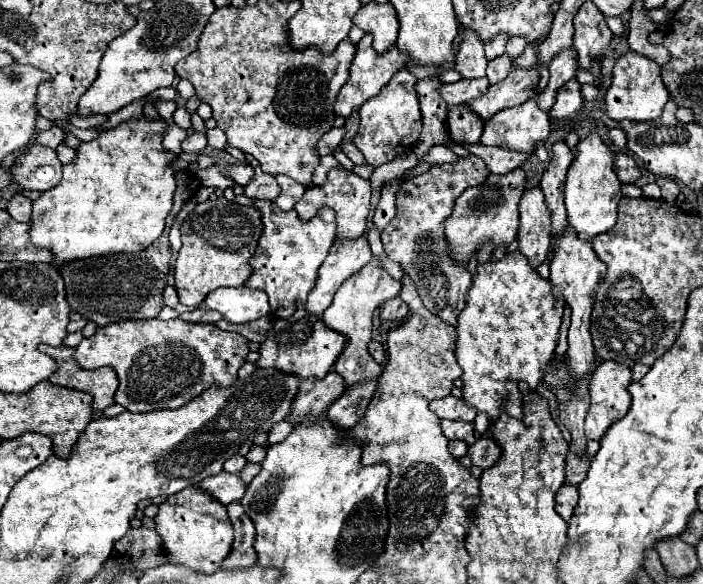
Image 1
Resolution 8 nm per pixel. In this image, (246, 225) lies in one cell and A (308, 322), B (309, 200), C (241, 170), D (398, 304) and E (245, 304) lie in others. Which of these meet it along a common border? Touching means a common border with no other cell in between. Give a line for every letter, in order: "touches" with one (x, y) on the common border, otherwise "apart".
A: apart
B: apart
C: apart
D: apart
E: touches (219, 288)

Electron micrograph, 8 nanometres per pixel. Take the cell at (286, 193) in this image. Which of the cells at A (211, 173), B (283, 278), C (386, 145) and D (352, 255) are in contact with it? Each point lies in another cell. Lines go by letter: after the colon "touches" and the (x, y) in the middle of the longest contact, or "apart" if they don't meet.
A: apart
B: touches (280, 209)
C: apart
D: apart

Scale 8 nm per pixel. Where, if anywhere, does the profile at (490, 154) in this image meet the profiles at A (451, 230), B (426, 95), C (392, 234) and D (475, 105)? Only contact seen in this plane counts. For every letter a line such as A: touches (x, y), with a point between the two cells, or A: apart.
A: touches (505, 172)
B: touches (467, 149)
C: touches (483, 161)
D: apart

